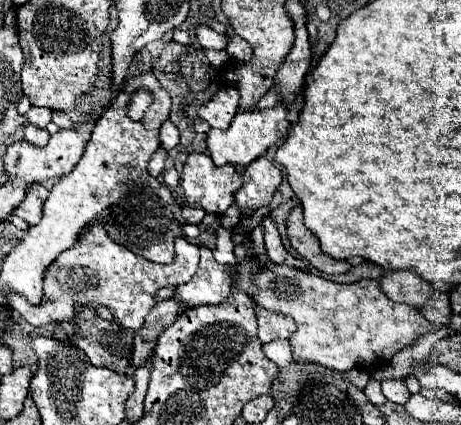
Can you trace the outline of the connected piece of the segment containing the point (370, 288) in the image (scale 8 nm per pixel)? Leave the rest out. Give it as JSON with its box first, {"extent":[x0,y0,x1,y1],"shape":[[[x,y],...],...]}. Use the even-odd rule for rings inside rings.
{"extent":[239,260,433,372],"shape":[[[255,260],[241,264],[241,280],[239,286],[247,292],[255,302],[265,306],[271,312],[279,312],[285,316],[293,316],[297,324],[293,356],[297,362],[315,362],[339,372],[347,372],[353,368],[367,370],[369,366],[379,366],[389,362],[399,350],[415,344],[415,340],[423,334],[433,332],[433,324],[417,312],[417,308],[407,304],[397,304],[389,300],[377,280],[359,280],[355,284],[335,284],[311,272],[299,272],[295,268],[287,268],[285,264],[265,264],[265,270],[255,266]]]}

